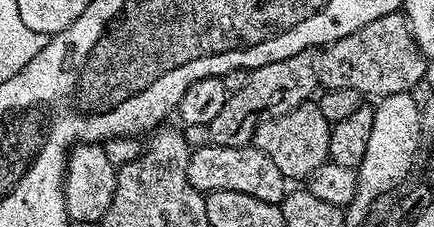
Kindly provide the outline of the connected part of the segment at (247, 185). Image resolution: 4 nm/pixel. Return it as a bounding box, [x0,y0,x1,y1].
[187,143,289,206]

